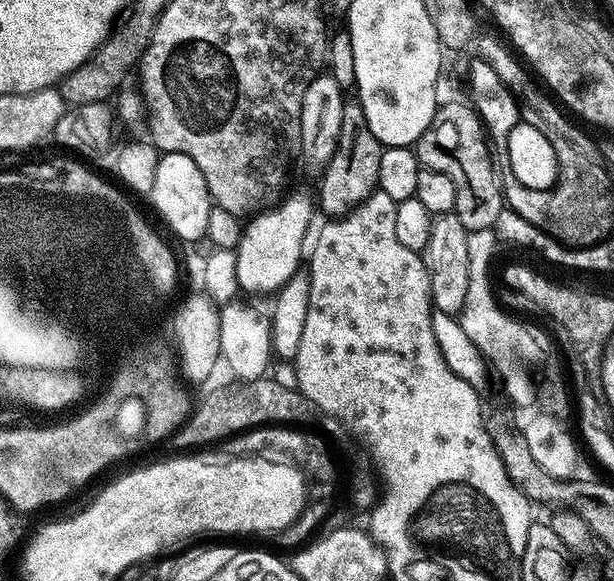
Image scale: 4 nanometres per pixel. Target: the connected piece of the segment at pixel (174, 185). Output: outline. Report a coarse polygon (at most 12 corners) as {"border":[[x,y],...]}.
{"border":[[161,154],[152,207],[180,239],[203,240],[214,206],[190,157]]}

